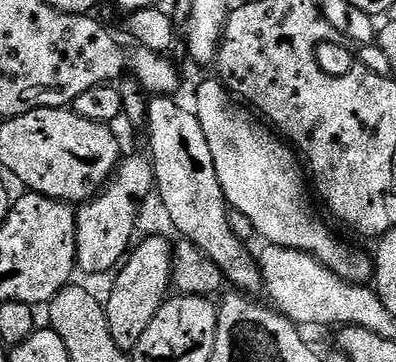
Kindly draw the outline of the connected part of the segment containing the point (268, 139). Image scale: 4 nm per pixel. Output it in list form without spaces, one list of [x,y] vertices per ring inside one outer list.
[[[211,76],[207,82],[199,84],[192,109],[200,120],[200,128],[204,128],[208,148],[212,148],[220,188],[227,203],[252,220],[259,239],[267,238],[264,240],[271,246],[302,250],[345,282],[366,284],[375,277],[375,259],[341,242],[314,215],[314,206],[310,203],[312,190],[299,155],[269,125],[263,124],[245,105],[235,101],[217,77]]]

